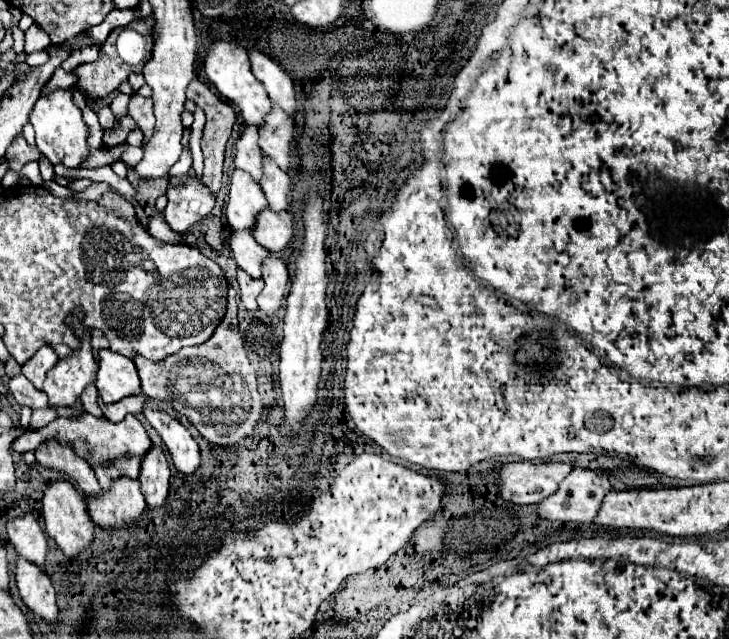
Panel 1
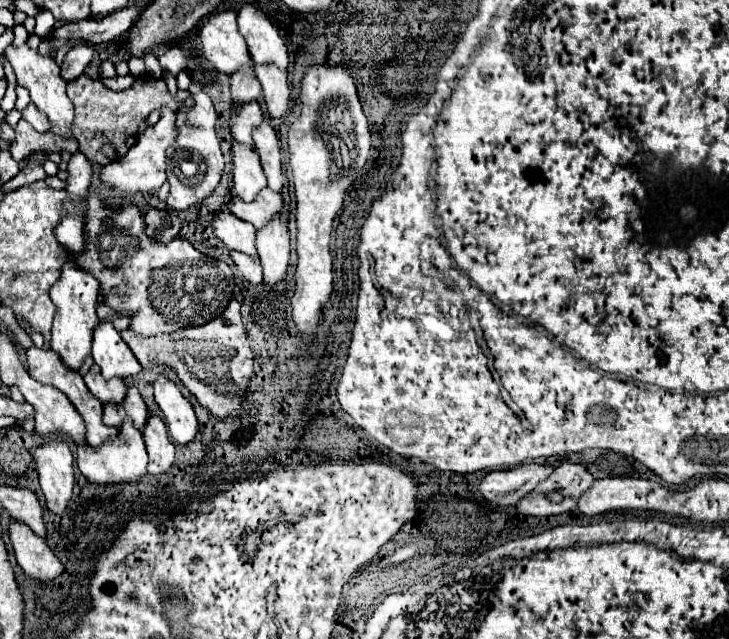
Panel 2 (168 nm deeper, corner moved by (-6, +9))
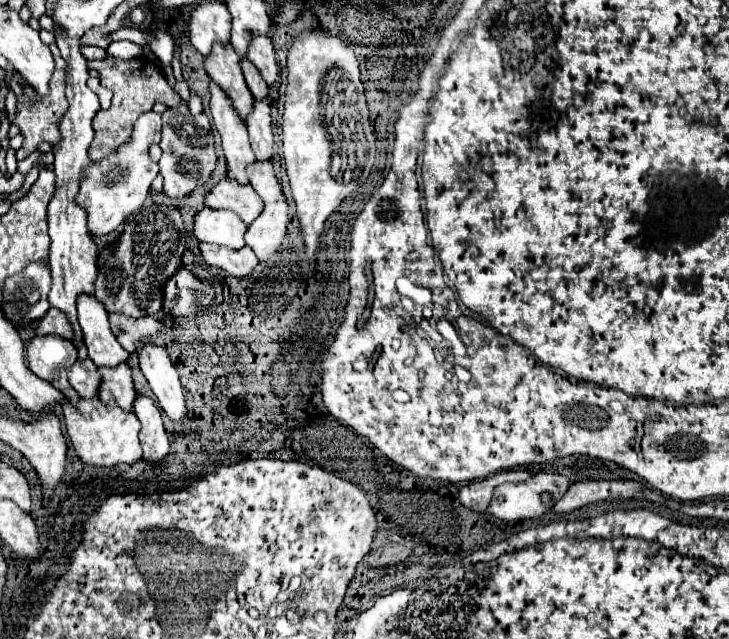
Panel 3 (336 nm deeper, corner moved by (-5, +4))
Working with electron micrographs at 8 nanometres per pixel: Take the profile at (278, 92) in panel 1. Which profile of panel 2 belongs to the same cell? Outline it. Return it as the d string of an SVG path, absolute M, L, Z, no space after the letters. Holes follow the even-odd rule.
M243 4L237 12L237 28L245 38L249 56L255 64L275 62L281 66L281 70L287 70L287 46L263 10L251 4Z

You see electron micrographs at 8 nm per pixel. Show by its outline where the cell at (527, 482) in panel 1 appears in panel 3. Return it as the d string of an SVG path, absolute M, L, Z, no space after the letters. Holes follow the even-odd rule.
M516 469L516 471L504 471L504 473L496 473L488 479L482 479L482 481L472 481L468 483L466 487L460 489L460 501L464 507L472 509L472 511L486 511L490 501L492 501L492 495L494 495L494 489L502 483L524 483L532 477L530 471L524 471L524 469Z

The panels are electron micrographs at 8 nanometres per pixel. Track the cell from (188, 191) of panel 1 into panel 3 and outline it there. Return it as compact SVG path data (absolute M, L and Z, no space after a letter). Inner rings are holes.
M184 103L174 109L166 109L162 113L162 159L160 175L164 177L164 193L170 199L188 197L194 189L202 187L208 177L214 173L216 167L216 151L214 151L214 137L210 133L210 121L204 113L192 115Z

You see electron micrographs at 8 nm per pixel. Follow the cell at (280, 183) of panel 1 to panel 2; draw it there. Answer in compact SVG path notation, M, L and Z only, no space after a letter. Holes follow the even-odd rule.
M269 118L263 120L253 130L253 140L255 140L255 150L261 156L261 166L267 176L269 188L279 192L285 180L283 170L281 170L281 146L279 146L279 136Z

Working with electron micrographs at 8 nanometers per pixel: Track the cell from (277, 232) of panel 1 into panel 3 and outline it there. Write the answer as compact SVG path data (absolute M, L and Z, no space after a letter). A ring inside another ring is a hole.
M224 177L208 195L206 207L234 211L246 225L250 225L264 209L262 199L250 185L240 185L230 177Z

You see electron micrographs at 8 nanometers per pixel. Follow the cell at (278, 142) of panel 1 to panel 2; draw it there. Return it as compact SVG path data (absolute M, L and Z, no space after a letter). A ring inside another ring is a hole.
M257 64L255 72L263 86L269 116L275 122L281 122L289 114L289 108L291 108L291 100L289 100L291 90L289 90L287 74L279 70L279 66L275 64Z

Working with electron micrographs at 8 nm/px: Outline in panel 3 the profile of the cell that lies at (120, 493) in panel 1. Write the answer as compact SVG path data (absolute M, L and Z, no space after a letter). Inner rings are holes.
M98 397L80 399L76 409L70 405L70 401L66 401L62 409L68 437L84 463L94 467L116 467L120 463L134 465L142 461L142 447L138 441L140 421L134 413L124 413L116 403L110 403L106 407L100 403Z

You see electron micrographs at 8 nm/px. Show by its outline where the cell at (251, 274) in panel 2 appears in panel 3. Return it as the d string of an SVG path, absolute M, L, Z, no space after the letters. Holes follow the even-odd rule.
M202 243L200 251L204 255L204 261L212 267L224 269L228 275L234 277L246 277L254 271L258 265L258 259L250 247L242 247L238 251L228 249L228 247L218 247L218 245L208 245Z

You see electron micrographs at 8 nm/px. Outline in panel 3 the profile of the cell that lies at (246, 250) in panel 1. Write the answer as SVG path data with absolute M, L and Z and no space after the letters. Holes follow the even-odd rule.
M204 207L194 219L194 235L200 243L216 243L220 247L240 249L246 245L246 225L232 211Z

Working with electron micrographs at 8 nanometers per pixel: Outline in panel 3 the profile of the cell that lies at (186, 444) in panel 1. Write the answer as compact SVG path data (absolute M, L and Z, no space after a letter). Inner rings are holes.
M142 345L138 349L138 355L140 355L140 369L146 375L162 411L172 421L184 421L188 409L186 409L178 373L172 361L168 359L166 349L156 345Z

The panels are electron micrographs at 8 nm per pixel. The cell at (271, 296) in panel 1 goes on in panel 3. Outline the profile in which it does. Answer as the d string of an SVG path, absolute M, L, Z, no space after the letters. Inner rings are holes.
M264 161L264 163L254 163L248 167L248 177L252 187L256 189L256 193L262 197L264 201L264 211L260 217L254 219L254 223L248 227L246 231L246 245L258 255L260 261L268 261L274 253L278 253L284 237L286 237L286 225L288 225L288 205L282 193L282 187L274 175L272 163Z

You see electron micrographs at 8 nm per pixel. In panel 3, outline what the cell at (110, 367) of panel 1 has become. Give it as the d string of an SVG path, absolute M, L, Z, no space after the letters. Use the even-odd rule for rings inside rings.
M80 295L76 303L78 323L84 331L84 343L88 347L90 359L98 367L116 367L120 363L126 363L130 353L124 351L120 343L116 343L104 305L92 295Z

